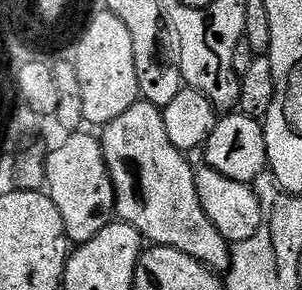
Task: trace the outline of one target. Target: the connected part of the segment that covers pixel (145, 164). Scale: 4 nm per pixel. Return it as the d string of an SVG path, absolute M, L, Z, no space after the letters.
M139 100L124 115L112 119L101 130L100 140L106 159L106 166L114 184L114 200L116 213L121 220L129 221L142 234L147 242L155 245L167 245L176 251L184 251L184 255L192 255L200 263L204 263L215 271L226 271L230 267L231 242L216 231L212 219L204 211L200 203L200 195L196 191L194 178L195 166L186 162L187 154L178 149L168 139L168 130L164 127L162 109L151 105L149 101Z

